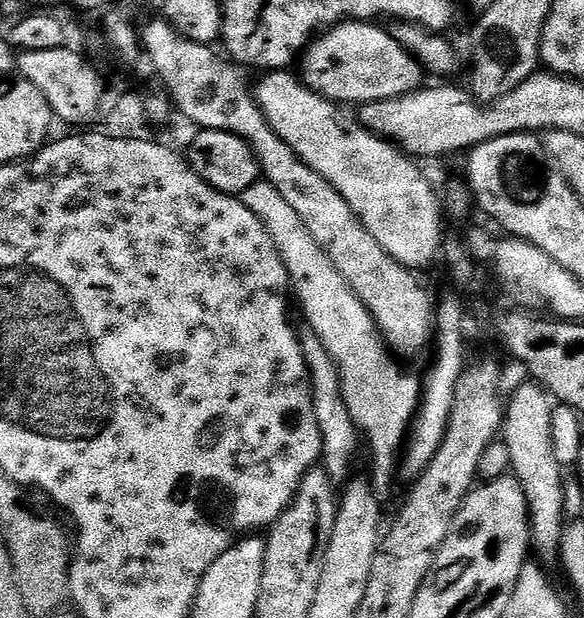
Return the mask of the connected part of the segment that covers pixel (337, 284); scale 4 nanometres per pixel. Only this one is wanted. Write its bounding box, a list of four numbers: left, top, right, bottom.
[242,181,421,493]

